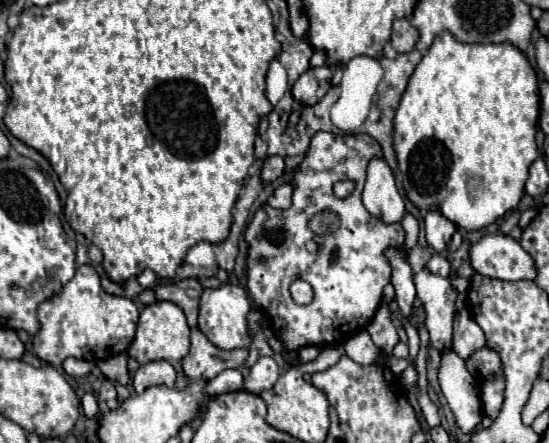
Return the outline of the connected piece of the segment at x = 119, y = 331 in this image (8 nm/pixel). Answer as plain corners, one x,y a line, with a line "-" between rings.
82,264
76,268
76,274
64,288
46,298
38,306
38,322
40,328
36,334
28,334
20,330
18,336
24,344
30,344
40,360
46,360
52,366
60,366
66,358
108,358
126,352
136,336
138,308
132,300
106,294
100,286
100,278
90,264

